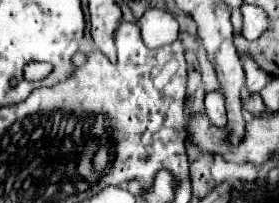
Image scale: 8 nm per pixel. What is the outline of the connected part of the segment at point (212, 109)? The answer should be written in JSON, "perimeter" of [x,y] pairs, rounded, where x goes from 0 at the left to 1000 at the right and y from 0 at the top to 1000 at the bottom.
{"perimeter":[[[785,443],[742,453],[735,463],[735,562],[756,581],[771,621],[806,621],[814,611],[814,542],[806,542],[806,483]]]}

